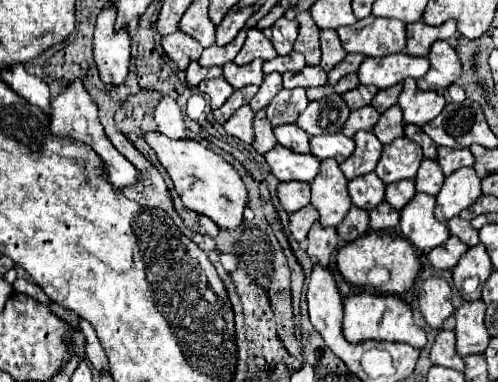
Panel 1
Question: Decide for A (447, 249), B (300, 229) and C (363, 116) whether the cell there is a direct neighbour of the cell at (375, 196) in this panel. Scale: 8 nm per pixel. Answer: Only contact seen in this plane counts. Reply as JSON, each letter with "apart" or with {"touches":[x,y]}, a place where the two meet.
{"A":"apart","B":"apart","C":"apart"}

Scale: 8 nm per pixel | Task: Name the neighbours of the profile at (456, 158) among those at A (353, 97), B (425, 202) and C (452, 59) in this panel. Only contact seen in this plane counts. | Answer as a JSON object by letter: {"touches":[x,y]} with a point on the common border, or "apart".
{"A":"apart","B":"apart","C":"apart"}

